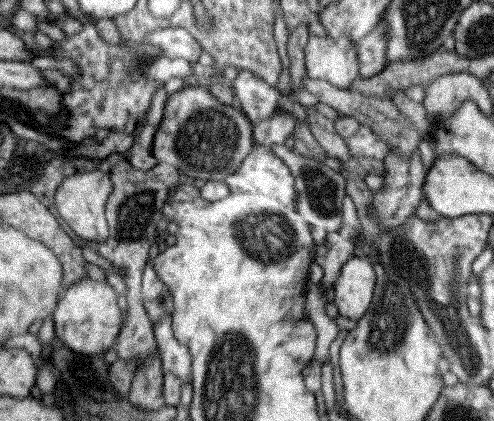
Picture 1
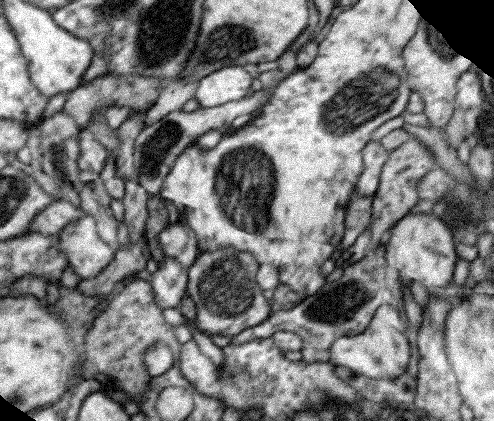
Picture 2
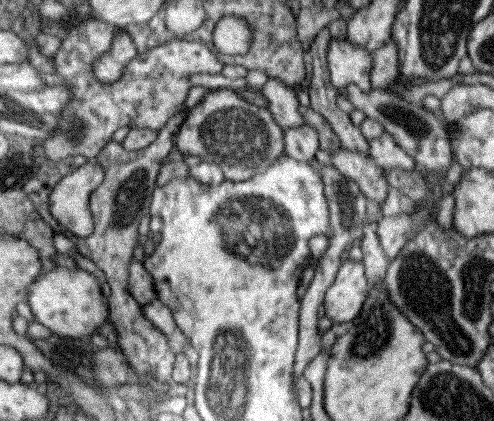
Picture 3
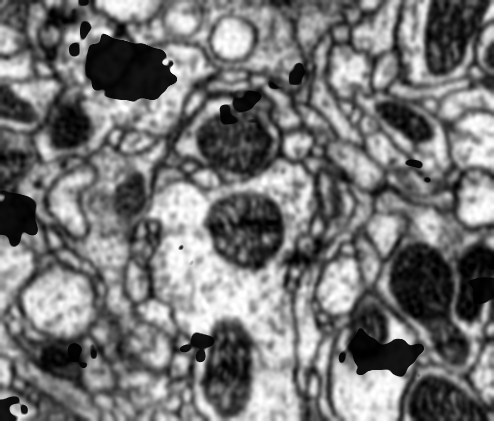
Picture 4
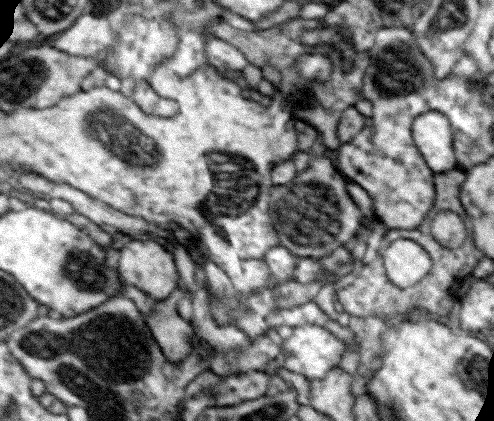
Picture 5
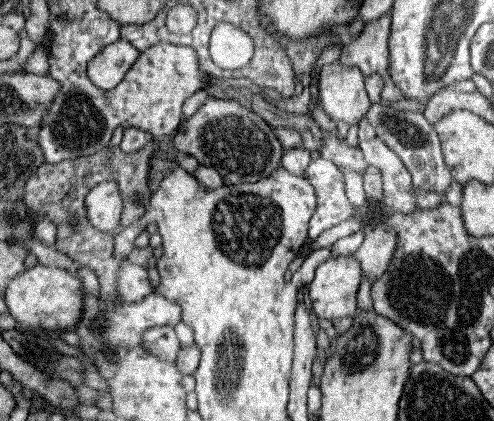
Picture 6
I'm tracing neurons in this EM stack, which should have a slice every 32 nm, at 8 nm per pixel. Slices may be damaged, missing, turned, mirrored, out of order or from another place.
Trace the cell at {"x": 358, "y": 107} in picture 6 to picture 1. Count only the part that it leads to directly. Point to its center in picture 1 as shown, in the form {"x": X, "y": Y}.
{"x": 329, "y": 59}

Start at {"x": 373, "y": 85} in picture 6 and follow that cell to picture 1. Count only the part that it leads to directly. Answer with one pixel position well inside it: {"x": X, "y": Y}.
{"x": 372, "y": 48}

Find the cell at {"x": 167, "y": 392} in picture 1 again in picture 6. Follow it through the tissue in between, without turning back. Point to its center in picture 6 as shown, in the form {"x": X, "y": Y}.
{"x": 189, "y": 361}

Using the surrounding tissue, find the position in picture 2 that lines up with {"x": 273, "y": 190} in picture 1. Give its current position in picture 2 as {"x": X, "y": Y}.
{"x": 189, "y": 188}

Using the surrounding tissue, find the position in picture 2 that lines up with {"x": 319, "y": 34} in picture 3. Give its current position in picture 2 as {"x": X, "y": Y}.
{"x": 91, "y": 291}

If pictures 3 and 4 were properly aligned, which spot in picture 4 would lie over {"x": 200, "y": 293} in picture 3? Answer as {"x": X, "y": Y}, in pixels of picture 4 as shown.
{"x": 197, "y": 290}

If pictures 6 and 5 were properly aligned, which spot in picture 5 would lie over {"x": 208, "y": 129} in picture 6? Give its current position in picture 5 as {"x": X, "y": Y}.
{"x": 328, "y": 197}

